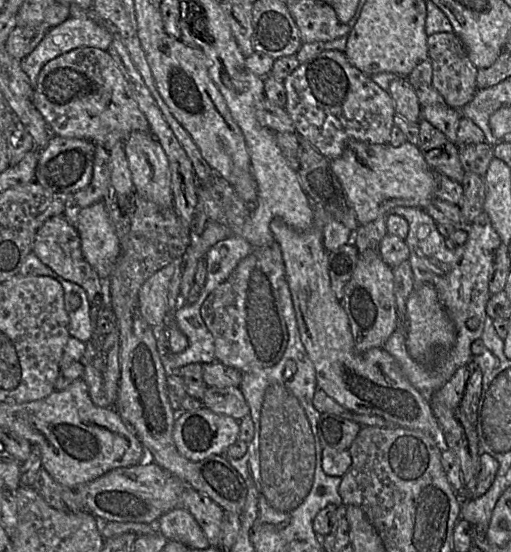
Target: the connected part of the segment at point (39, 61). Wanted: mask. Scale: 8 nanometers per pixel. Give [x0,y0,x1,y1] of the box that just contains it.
[20,17,113,89]

